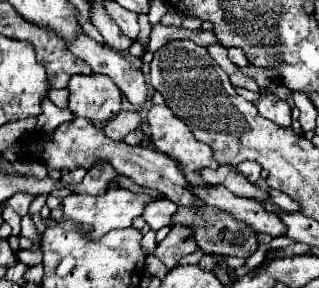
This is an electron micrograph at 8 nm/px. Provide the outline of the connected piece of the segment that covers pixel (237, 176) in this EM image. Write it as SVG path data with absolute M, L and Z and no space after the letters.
M218 165L216 169L200 169L202 179L208 185L224 185L226 189L230 189L232 193L240 195L240 197L254 197L260 201L268 201L268 193L258 189L256 185L250 185L240 171L236 171L232 165Z

